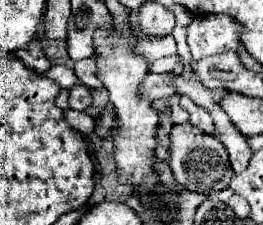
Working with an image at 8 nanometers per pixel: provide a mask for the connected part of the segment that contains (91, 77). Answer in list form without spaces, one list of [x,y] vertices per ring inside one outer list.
[[[91,57],[91,59],[85,59],[85,61],[77,61],[75,63],[75,75],[79,77],[79,81],[87,87],[93,87],[93,89],[101,89],[103,83],[101,79],[97,77],[97,59]]]

